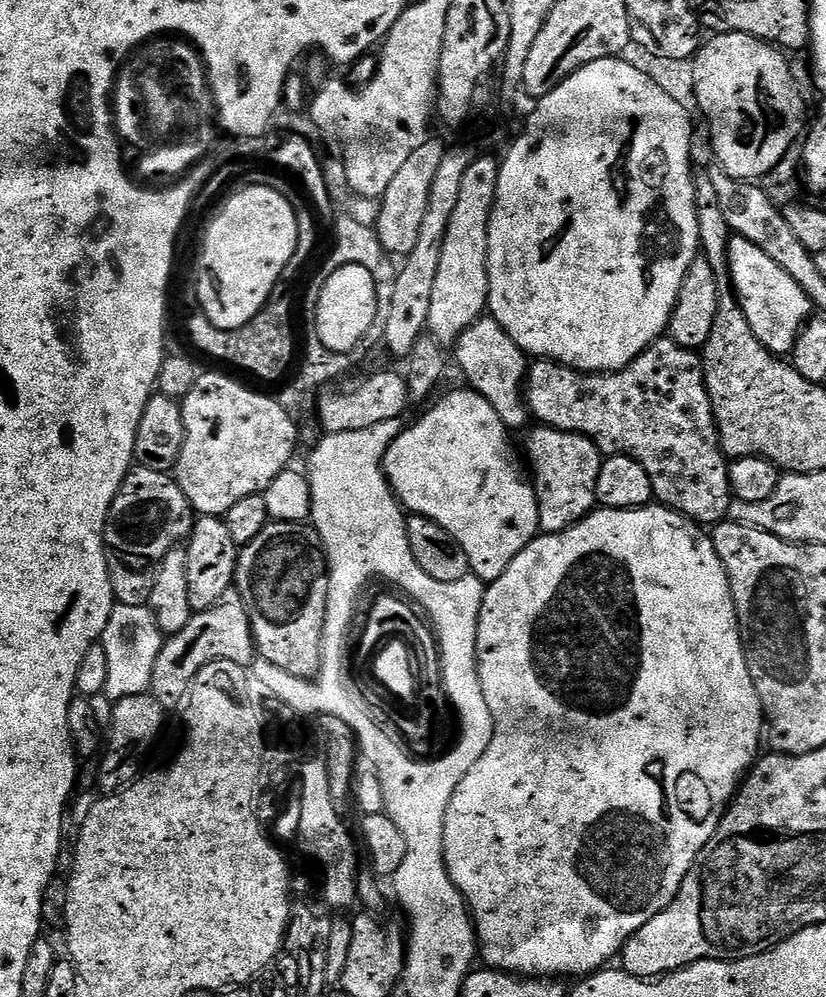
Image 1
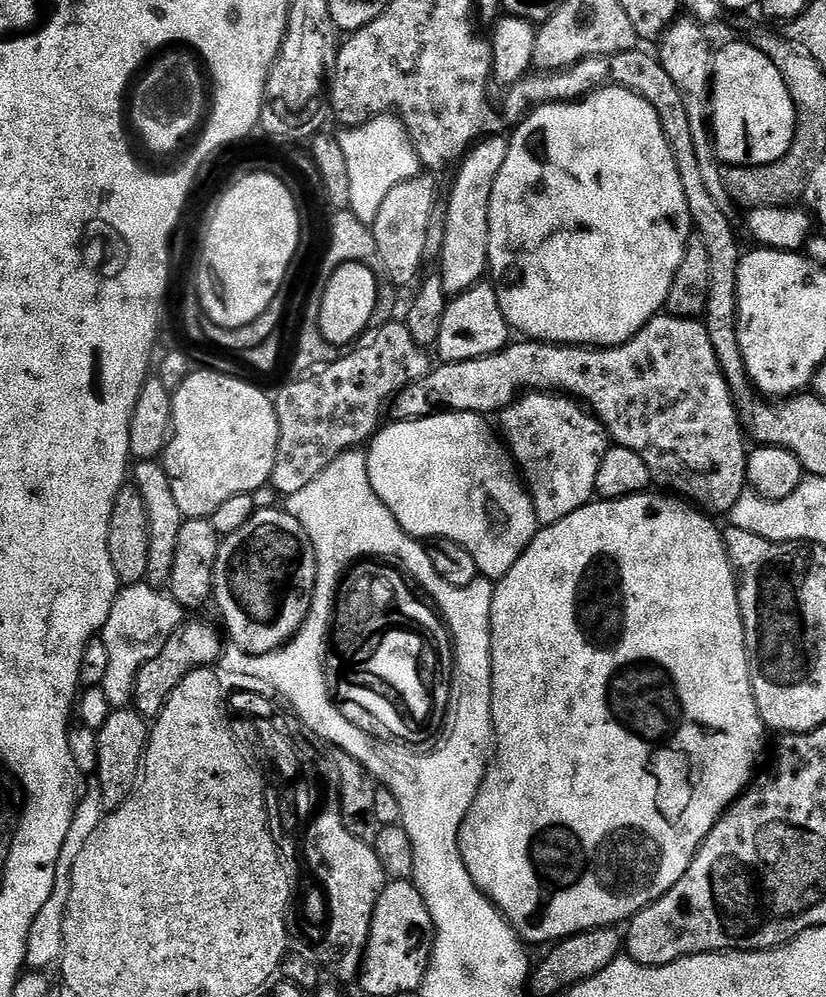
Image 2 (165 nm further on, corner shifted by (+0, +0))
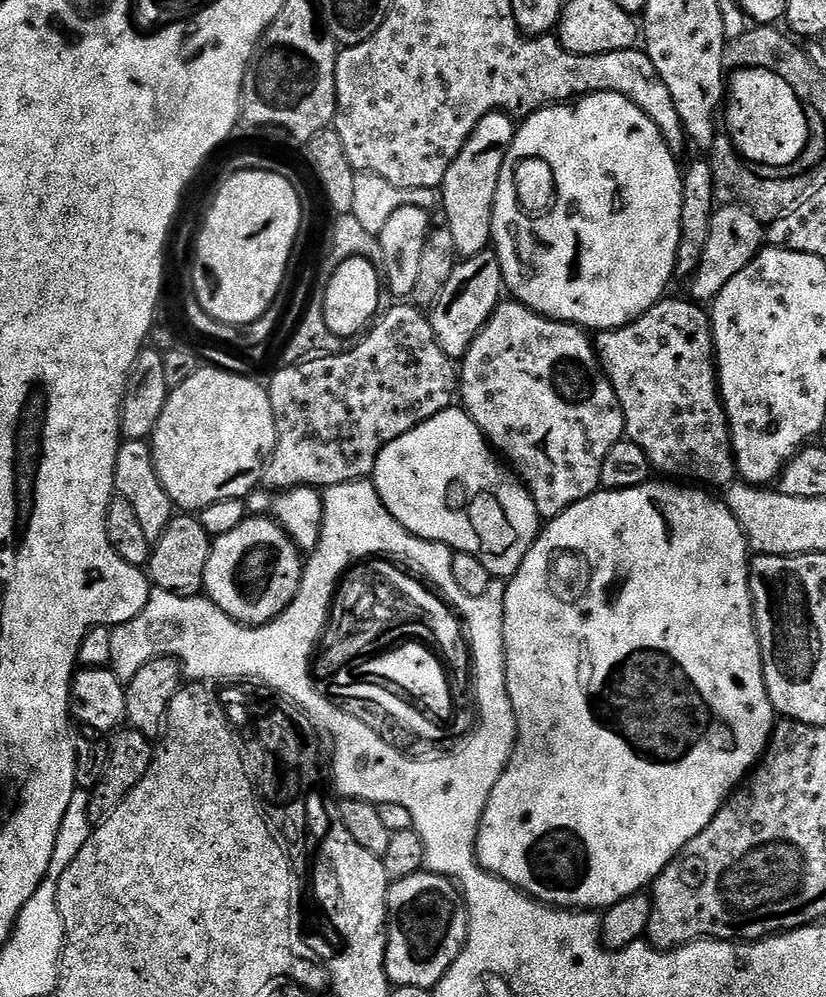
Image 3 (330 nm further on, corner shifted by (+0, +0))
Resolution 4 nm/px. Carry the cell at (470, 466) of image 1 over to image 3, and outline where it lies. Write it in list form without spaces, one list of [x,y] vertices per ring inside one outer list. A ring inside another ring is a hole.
[[[460,406],[439,412],[434,418],[414,426],[414,430],[402,434],[402,438],[394,438],[394,442],[390,442],[378,454],[370,479],[386,510],[390,510],[390,514],[394,514],[394,518],[398,518],[408,532],[423,540],[444,544],[453,552],[474,554],[474,558],[478,558],[478,562],[490,570],[493,578],[510,578],[514,575],[518,566],[522,566],[530,546],[534,546],[540,535],[542,521],[532,495],[501,463],[493,445],[489,444],[482,430]]]

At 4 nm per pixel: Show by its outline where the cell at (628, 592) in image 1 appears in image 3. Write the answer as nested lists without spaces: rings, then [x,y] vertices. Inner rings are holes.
[[[649,482],[631,488],[630,490],[618,490],[609,492],[601,490],[592,496],[587,496],[582,502],[570,506],[561,516],[547,521],[540,529],[534,546],[526,554],[522,566],[507,581],[504,589],[504,657],[506,658],[506,686],[510,694],[512,709],[516,715],[516,745],[512,756],[508,759],[504,773],[498,778],[493,792],[486,802],[486,810],[480,819],[480,830],[476,835],[476,861],[480,863],[487,872],[502,878],[508,884],[526,893],[527,896],[542,904],[563,908],[565,910],[607,910],[613,908],[618,902],[622,902],[630,894],[643,892],[656,877],[666,870],[670,861],[676,859],[683,853],[684,847],[691,842],[718,814],[718,810],[724,807],[724,801],[744,783],[752,769],[760,763],[760,758],[768,748],[768,742],[772,738],[774,727],[774,709],[764,681],[764,667],[762,666],[762,654],[760,643],[754,631],[754,617],[752,614],[752,595],[748,589],[748,566],[750,563],[750,549],[748,539],[744,536],[742,526],[730,514],[730,510],[724,505],[723,499],[716,500],[707,491],[696,486],[685,486],[680,482],[664,482],[668,484],[656,484]]]

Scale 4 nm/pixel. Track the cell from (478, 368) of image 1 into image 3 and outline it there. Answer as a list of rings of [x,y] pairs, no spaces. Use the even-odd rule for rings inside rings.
[[[495,251],[479,252],[457,263],[450,278],[442,286],[436,303],[430,308],[434,338],[438,338],[438,346],[442,346],[442,350],[452,361],[463,360],[466,350],[470,350],[470,342],[474,342],[482,326],[486,326],[490,314],[494,314],[494,310],[500,305],[504,291],[502,266]]]

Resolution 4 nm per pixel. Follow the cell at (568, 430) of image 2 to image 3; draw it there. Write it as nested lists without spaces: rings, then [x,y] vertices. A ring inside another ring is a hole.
[[[511,298],[501,299],[494,314],[490,314],[486,326],[482,326],[482,330],[474,338],[474,342],[470,342],[470,350],[466,350],[463,360],[459,361],[458,400],[468,417],[482,430],[482,434],[488,439],[489,444],[494,446],[495,451],[502,456],[504,452],[503,459],[511,465],[515,475],[519,477],[524,487],[532,495],[534,506],[538,510],[541,521],[544,522],[554,519],[555,516],[561,516],[563,512],[570,510],[570,506],[574,506],[586,499],[587,496],[601,491],[602,461],[606,458],[606,454],[610,454],[610,446],[625,439],[624,412],[614,394],[614,386],[610,386],[608,375],[600,369],[600,360],[596,356],[593,337],[576,324],[567,324],[561,320],[551,320],[545,316],[540,316],[534,310],[530,310],[524,304],[519,304],[517,300]]]

